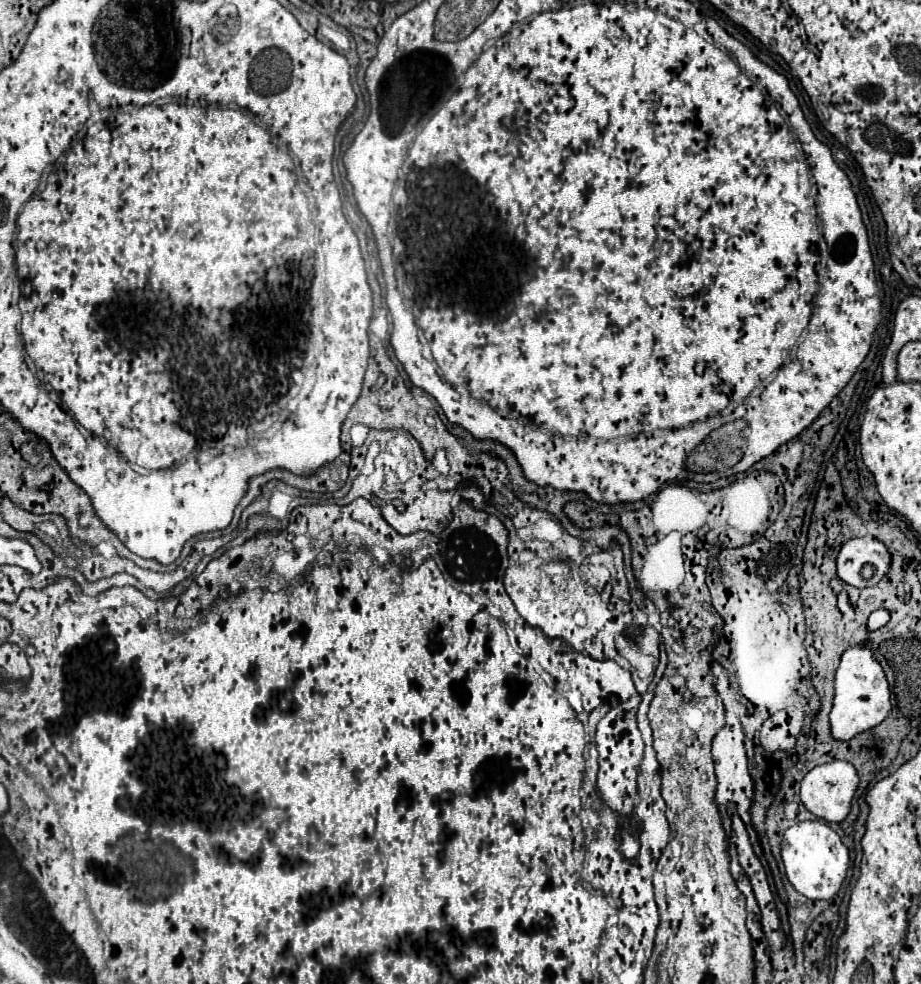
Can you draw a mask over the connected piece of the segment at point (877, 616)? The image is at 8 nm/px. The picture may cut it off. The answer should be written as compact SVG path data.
M874 611L868 619L868 629L880 629L890 621L890 611Z

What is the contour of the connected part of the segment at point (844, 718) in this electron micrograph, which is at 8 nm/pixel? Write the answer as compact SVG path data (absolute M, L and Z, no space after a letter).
M842 655L834 689L836 695L834 707L830 711L830 727L836 741L850 741L858 733L880 725L890 713L890 689L882 667L872 659L872 655Z

